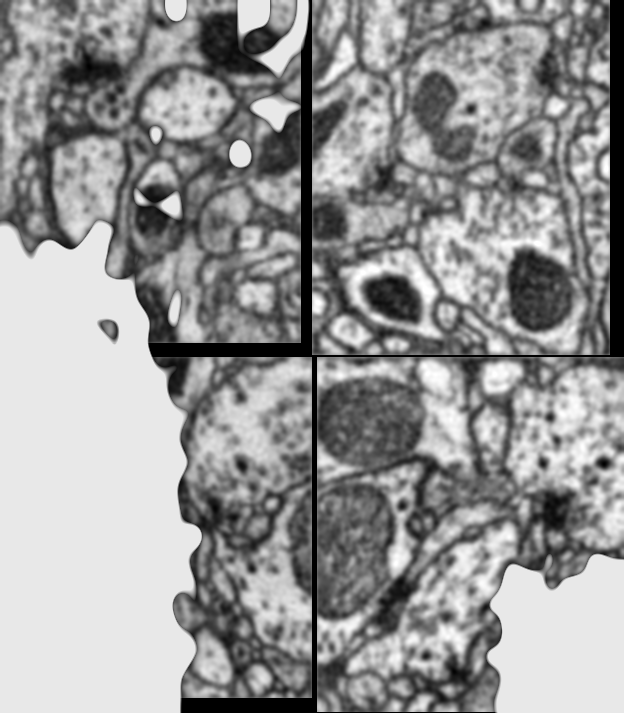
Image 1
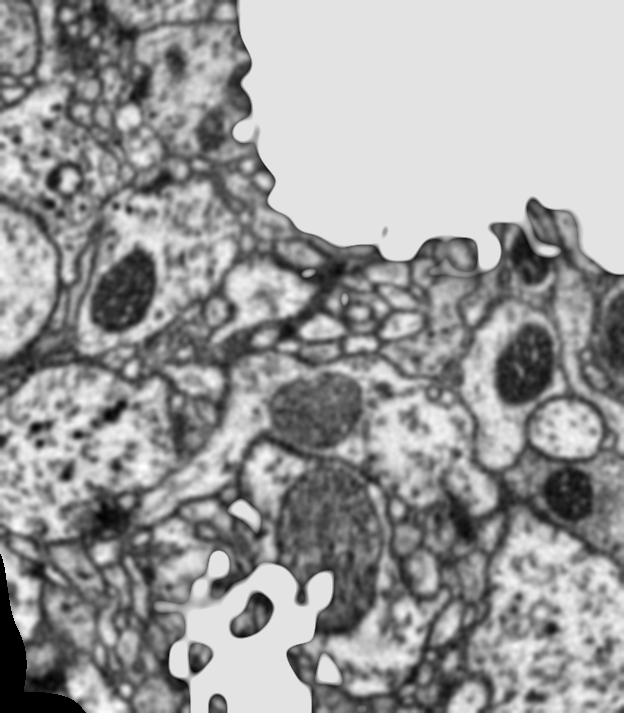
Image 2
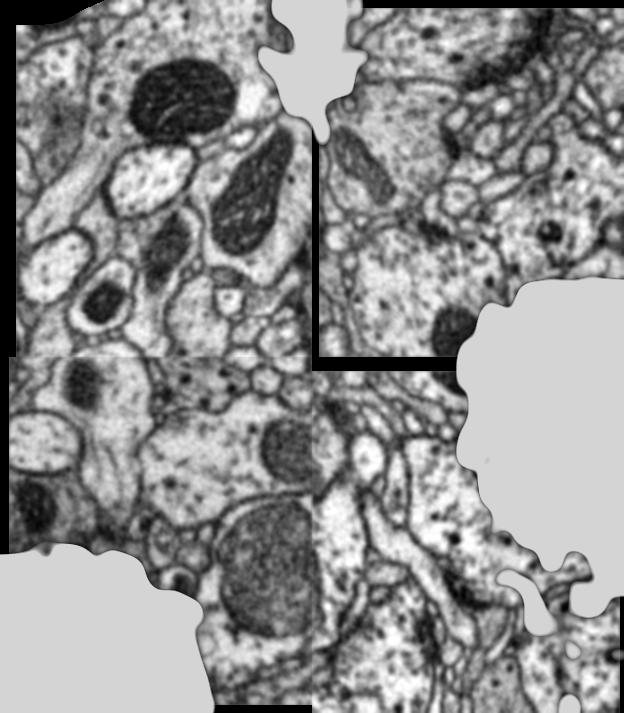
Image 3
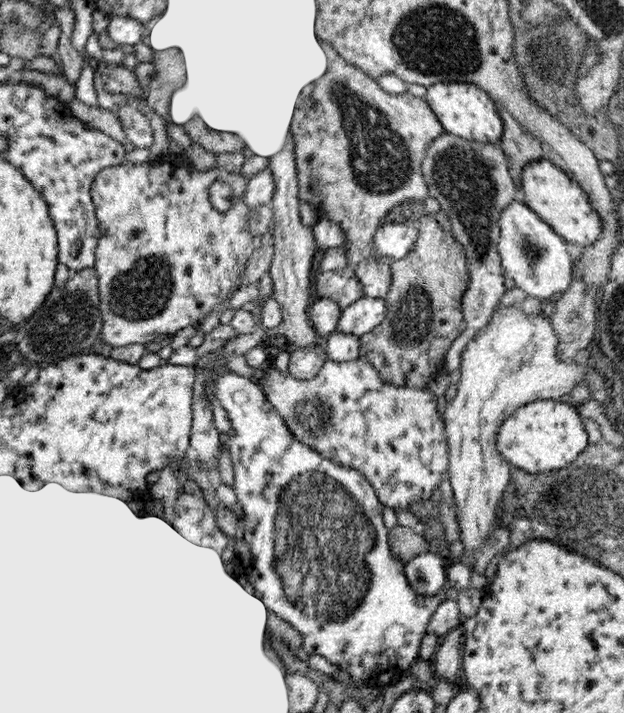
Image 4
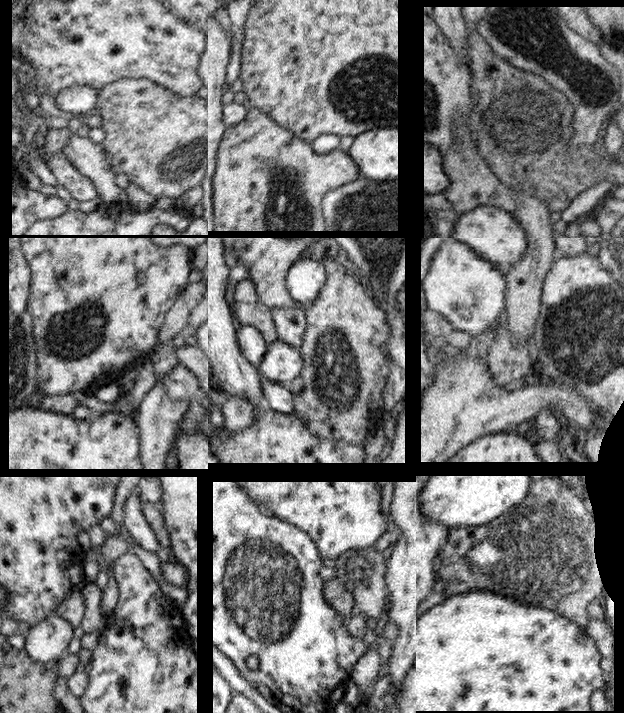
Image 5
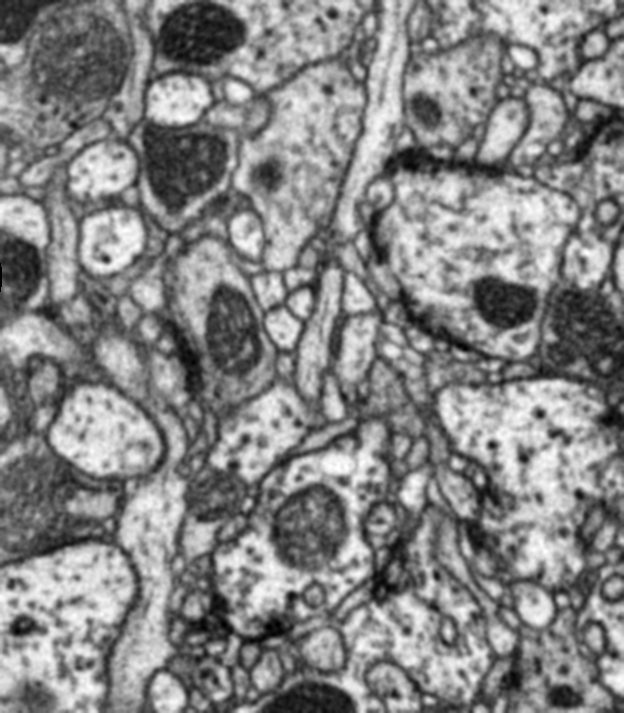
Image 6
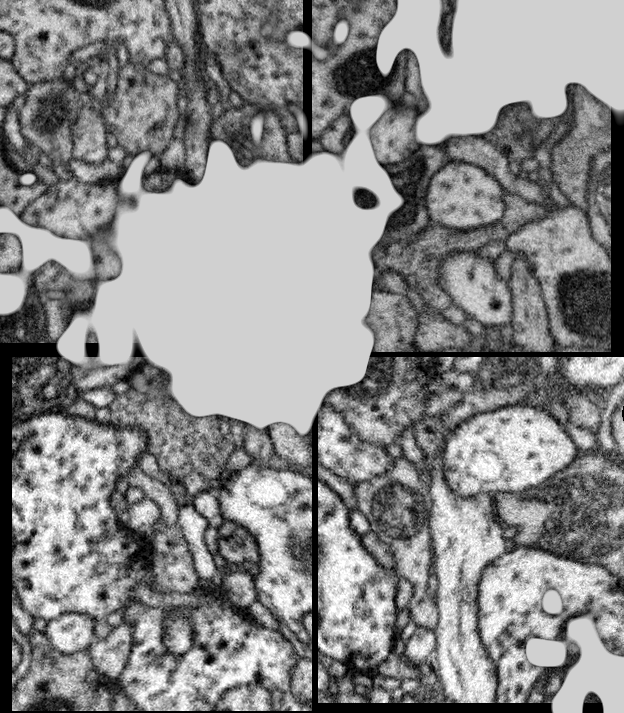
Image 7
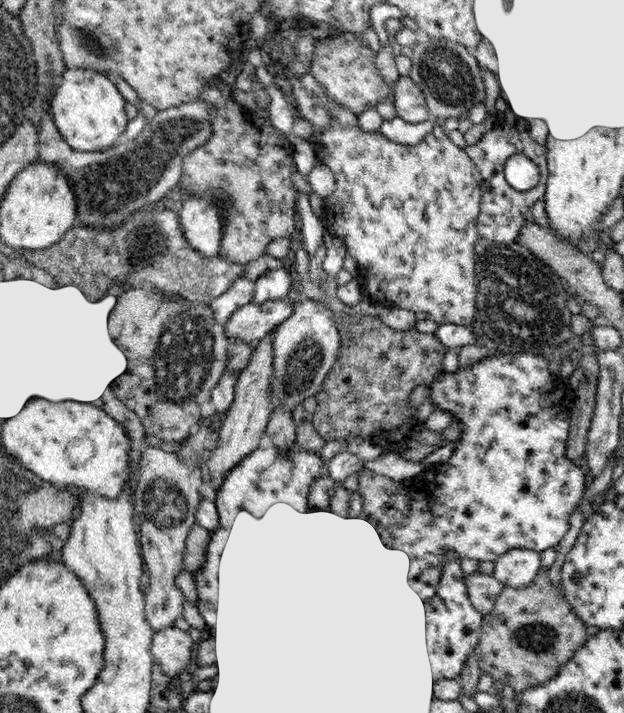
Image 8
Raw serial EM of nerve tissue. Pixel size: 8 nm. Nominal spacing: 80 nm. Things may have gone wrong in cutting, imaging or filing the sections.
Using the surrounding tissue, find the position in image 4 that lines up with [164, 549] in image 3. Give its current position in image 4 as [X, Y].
[435, 536]

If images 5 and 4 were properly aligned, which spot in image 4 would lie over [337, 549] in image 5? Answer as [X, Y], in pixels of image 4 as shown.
[396, 490]

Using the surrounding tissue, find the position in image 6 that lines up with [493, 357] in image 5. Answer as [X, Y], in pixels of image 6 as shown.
[91, 296]

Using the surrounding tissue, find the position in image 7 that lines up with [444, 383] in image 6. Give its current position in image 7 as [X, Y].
[146, 416]

